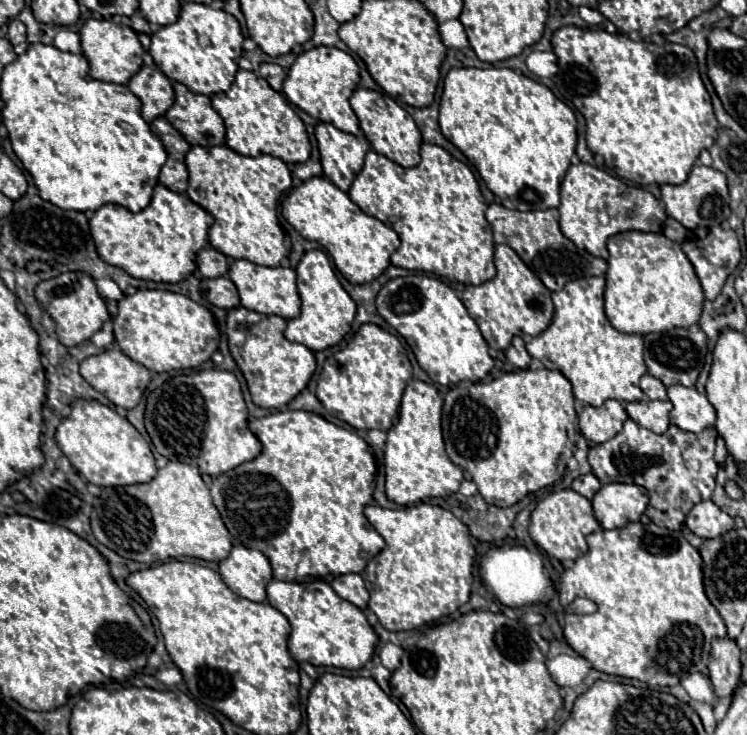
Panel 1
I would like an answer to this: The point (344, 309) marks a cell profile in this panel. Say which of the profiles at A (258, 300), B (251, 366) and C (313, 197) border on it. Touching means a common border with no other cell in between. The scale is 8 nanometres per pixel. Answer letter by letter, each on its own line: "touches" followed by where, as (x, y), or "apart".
A: touches (298, 297)
B: touches (293, 341)
C: touches (328, 256)

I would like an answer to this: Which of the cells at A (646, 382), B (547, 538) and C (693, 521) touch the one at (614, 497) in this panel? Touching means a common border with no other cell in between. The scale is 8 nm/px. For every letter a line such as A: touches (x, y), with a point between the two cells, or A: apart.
A: apart
B: touches (594, 514)
C: apart

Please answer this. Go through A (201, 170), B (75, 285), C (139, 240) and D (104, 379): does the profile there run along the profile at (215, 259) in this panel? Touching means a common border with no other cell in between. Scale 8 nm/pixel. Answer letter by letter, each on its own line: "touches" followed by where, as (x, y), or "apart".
A: touches (219, 251)
B: apart
C: touches (195, 255)
D: apart

